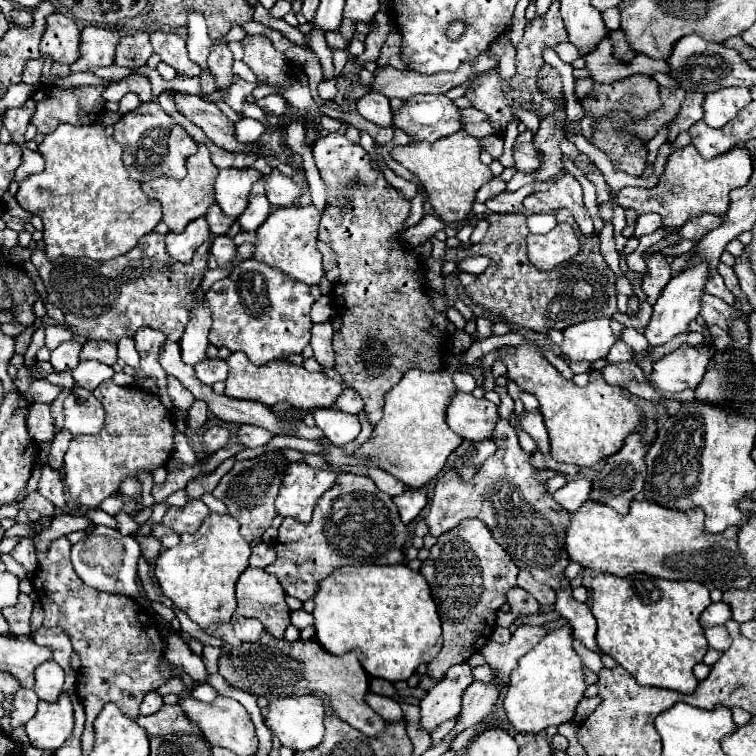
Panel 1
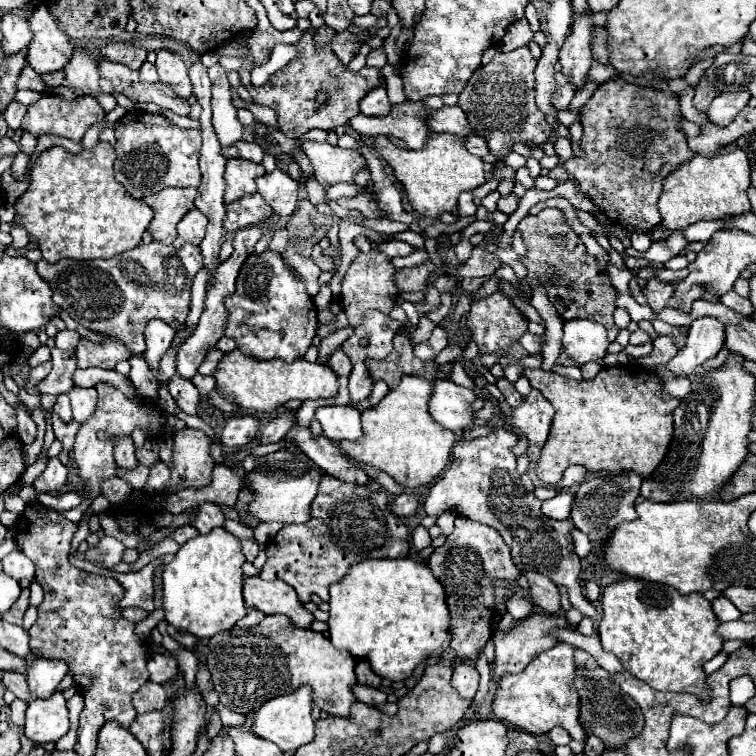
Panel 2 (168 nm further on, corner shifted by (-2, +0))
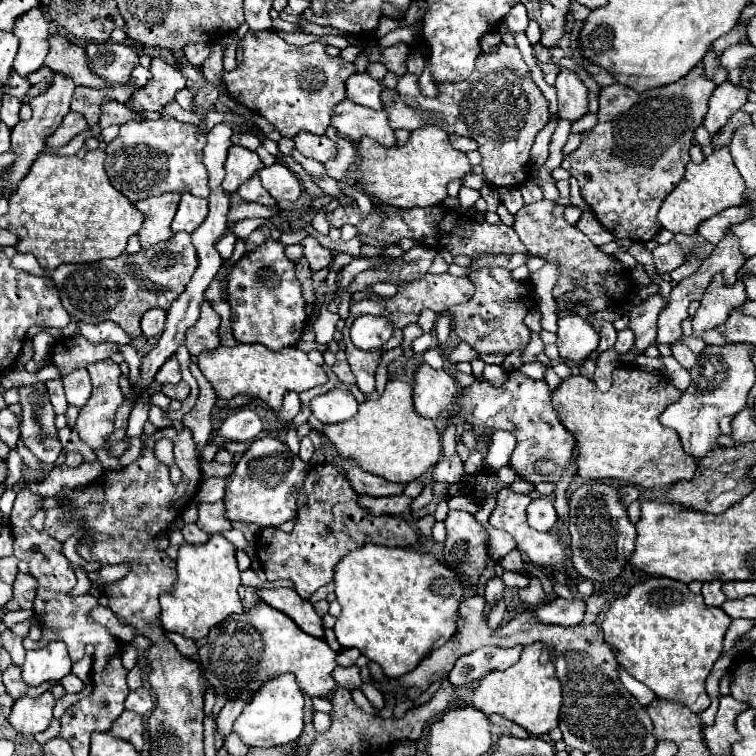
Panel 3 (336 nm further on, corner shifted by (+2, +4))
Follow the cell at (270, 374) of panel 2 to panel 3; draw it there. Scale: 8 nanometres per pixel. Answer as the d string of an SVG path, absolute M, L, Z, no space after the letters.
M234 345L234 347L216 347L212 351L204 351L198 355L198 367L204 377L212 383L214 391L222 399L232 399L234 395L248 393L264 401L274 413L281 408L282 397L288 391L302 393L316 385L324 385L328 381L326 371L314 365L304 351L298 347L288 347L282 351L270 351L264 345Z

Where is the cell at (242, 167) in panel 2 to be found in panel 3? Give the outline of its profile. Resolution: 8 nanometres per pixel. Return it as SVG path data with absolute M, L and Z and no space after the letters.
M232 145L224 165L226 177L222 181L222 189L228 193L234 193L242 183L246 183L246 179L250 179L262 167L264 165L254 151L246 151L240 145Z

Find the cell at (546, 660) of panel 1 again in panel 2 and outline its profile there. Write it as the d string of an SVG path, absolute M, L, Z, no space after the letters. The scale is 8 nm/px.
M558 641L552 649L536 655L524 671L516 675L506 675L496 687L496 697L492 705L494 715L508 727L522 729L532 735L548 733L552 727L564 727L572 739L586 741L586 733L582 731L582 725L578 721L580 697L574 687L574 651L574 645Z

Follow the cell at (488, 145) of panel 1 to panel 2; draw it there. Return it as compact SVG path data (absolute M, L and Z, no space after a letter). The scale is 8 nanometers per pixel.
M470 135L470 137L466 137L466 139L464 139L464 143L466 143L468 151L470 151L470 153L476 153L478 157L486 157L486 155L490 153L488 143L486 143L480 135Z

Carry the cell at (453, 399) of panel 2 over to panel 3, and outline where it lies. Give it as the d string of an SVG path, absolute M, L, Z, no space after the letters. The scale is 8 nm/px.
M422 363L414 373L412 401L414 411L426 419L438 419L442 409L458 395L458 383L444 369L432 369Z

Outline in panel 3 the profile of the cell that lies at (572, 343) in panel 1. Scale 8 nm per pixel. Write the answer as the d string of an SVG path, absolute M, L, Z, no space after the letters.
M578 315L558 319L556 337L560 357L576 365L580 365L598 347L598 333Z

